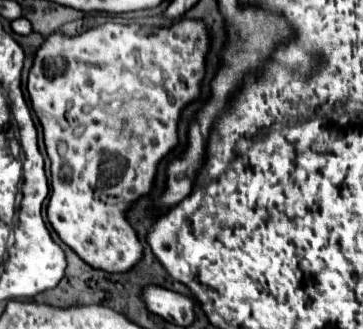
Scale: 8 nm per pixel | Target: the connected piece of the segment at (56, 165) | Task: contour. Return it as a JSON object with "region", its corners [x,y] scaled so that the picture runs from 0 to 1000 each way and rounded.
{"region":[[[499,58],[482,64],[466,82],[383,82],[383,76],[328,76],[328,70],[289,70],[245,88],[223,112],[179,112],[179,106],[140,106],[118,125],[118,137],[96,161],[91,204],[80,210],[80,240],[74,240],[74,277],[85,301],[85,331],[96,337],[113,386],[118,386],[118,429],[129,471],[140,483],[140,593],[129,617],[129,666],[140,690],[157,702],[168,733],[196,751],[245,812],[295,824],[295,830],[339,830],[366,818],[388,787],[394,787],[394,745],[350,672],[350,641],[361,623],[410,593],[421,581],[421,550],[433,526],[433,502],[444,495],[449,477],[460,477],[477,447],[488,447],[488,374],[493,374],[493,343],[504,325],[537,307],[537,283],[554,277],[554,252],[565,240],[565,173],[576,161],[576,82],[559,64],[532,64],[532,58]]]}

